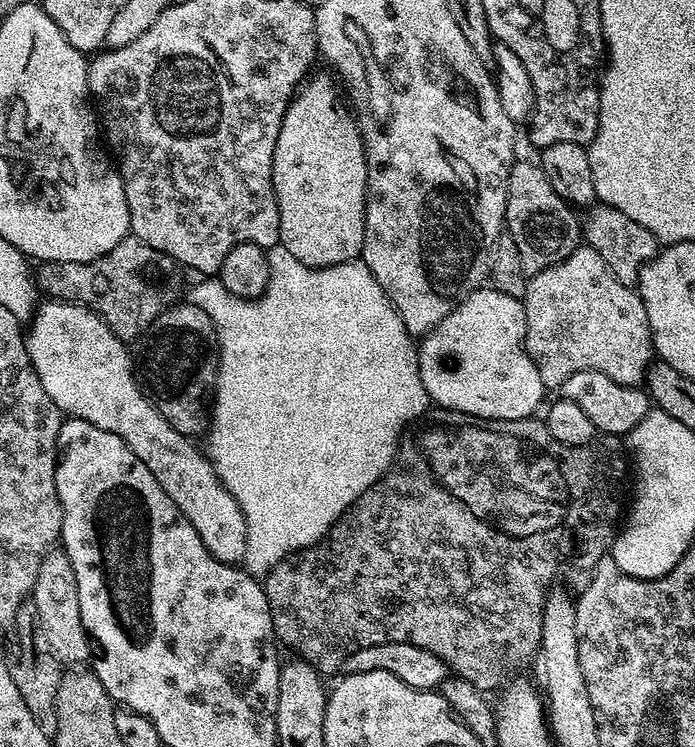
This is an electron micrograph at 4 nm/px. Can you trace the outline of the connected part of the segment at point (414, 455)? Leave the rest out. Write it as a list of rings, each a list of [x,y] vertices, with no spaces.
[[[436,406],[416,420],[410,428],[410,432],[416,436],[408,434],[401,439],[396,457],[384,477],[367,488],[317,544],[287,556],[263,577],[264,593],[270,606],[272,628],[276,632],[277,641],[283,647],[285,644],[293,648],[297,657],[307,664],[313,664],[324,674],[339,673],[344,667],[345,658],[354,654],[354,650],[366,650],[366,646],[378,646],[386,642],[406,642],[430,650],[430,654],[438,654],[451,675],[472,683],[483,694],[491,694],[495,688],[503,689],[509,683],[508,675],[531,660],[533,663],[539,653],[544,607],[548,593],[557,583],[556,575],[561,572],[576,580],[583,572],[584,575],[591,573],[596,563],[609,555],[622,516],[620,495],[624,492],[624,471],[630,468],[625,449],[617,437],[601,435],[593,439],[591,444],[571,448],[550,434],[543,419],[536,419],[483,420]]]

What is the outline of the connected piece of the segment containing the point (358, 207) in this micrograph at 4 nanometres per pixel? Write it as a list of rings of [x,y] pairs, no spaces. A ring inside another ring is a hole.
[[[328,70],[323,71],[313,71],[296,95],[292,97],[292,103],[289,104],[286,114],[282,118],[282,130],[278,130],[278,146],[274,146],[274,170],[272,171],[272,181],[278,202],[278,214],[280,215],[280,244],[287,252],[294,254],[294,258],[298,258],[298,262],[311,268],[329,268],[335,264],[345,264],[357,259],[363,253],[364,215],[366,214],[366,198],[368,197],[368,155],[364,152],[364,138],[360,134],[360,126],[356,123],[355,115],[349,109],[348,112],[344,109],[344,104],[340,101],[339,94],[336,93],[338,84],[333,73]]]

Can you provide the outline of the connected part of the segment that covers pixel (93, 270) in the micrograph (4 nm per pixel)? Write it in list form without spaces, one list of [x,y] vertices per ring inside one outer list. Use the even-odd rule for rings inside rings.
[[[131,234],[118,242],[114,250],[102,254],[102,258],[94,258],[90,262],[44,262],[37,268],[34,272],[35,286],[45,297],[89,308],[108,323],[109,330],[115,332],[119,340],[125,342],[135,341],[152,325],[154,318],[161,316],[165,308],[171,308],[182,296],[181,269],[176,261],[170,259],[166,253],[154,250],[154,246],[146,246],[146,242]]]

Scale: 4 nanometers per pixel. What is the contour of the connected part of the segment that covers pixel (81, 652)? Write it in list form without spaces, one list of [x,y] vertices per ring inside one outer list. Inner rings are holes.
[[[50,550],[38,566],[38,578],[30,593],[30,603],[36,608],[36,621],[40,623],[40,635],[46,638],[48,651],[56,655],[64,666],[76,666],[88,656],[90,637],[82,626],[82,610],[78,606],[78,578],[74,566],[63,550]]]

